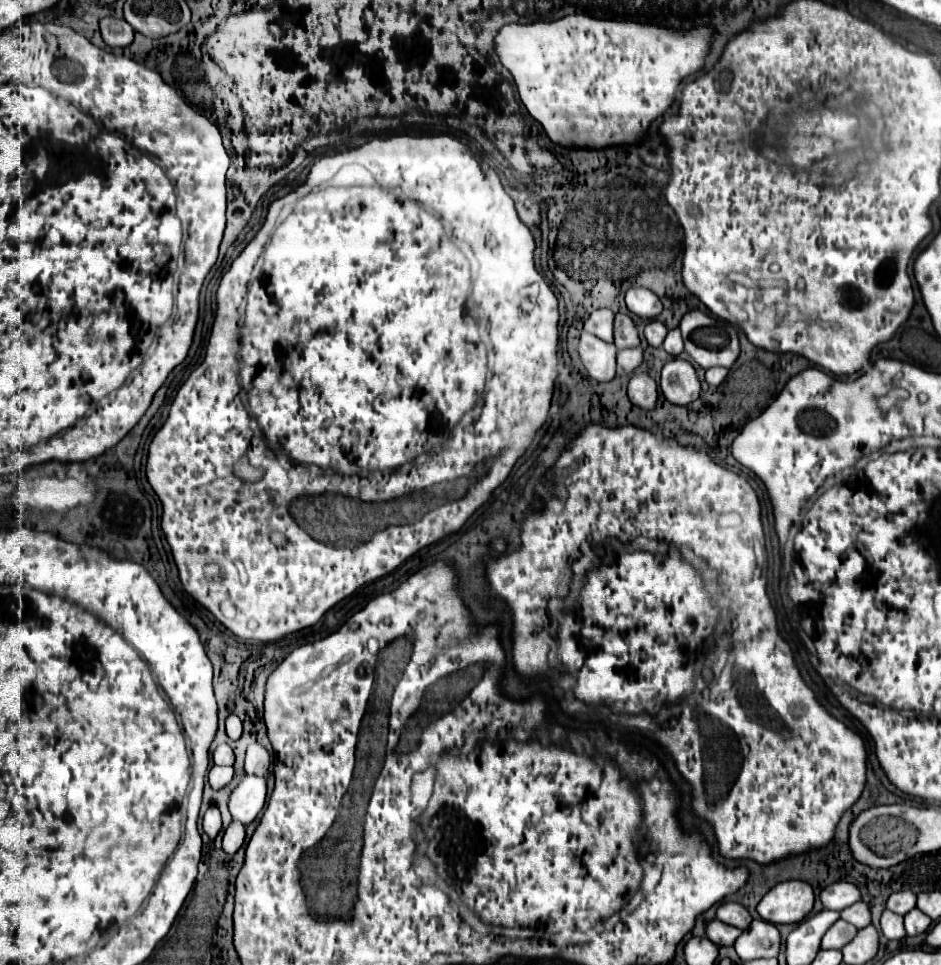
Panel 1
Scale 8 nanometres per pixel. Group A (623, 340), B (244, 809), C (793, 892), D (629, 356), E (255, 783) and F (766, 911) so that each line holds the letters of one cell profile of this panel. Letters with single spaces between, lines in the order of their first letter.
A
B E
C F
D

